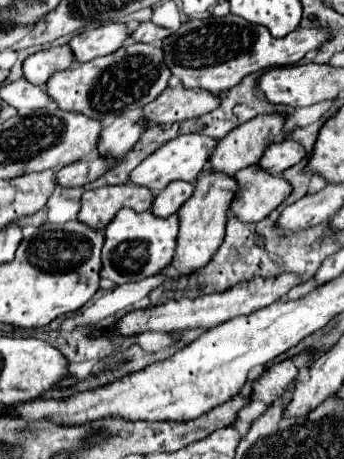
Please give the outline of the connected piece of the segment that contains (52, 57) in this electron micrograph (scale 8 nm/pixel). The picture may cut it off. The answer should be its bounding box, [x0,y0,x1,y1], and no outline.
[23,46,73,84]

